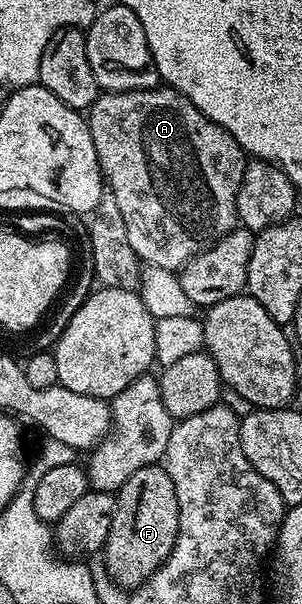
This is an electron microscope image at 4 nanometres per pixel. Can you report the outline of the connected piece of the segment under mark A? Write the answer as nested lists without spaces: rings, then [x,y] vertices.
[[[170,88],[103,92],[89,108],[87,127],[91,129],[93,148],[97,152],[97,160],[105,179],[106,189],[109,191],[109,197],[117,200],[117,208],[121,208],[121,220],[125,220],[125,232],[129,232],[129,244],[133,244],[133,252],[139,257],[140,263],[165,268],[169,272],[178,272],[198,254],[211,249],[230,230],[236,229],[237,192],[249,161],[248,155],[244,154],[242,148],[237,144],[237,140],[233,140],[233,136],[229,136],[229,132],[225,132],[225,128],[210,122],[185,95]]]

